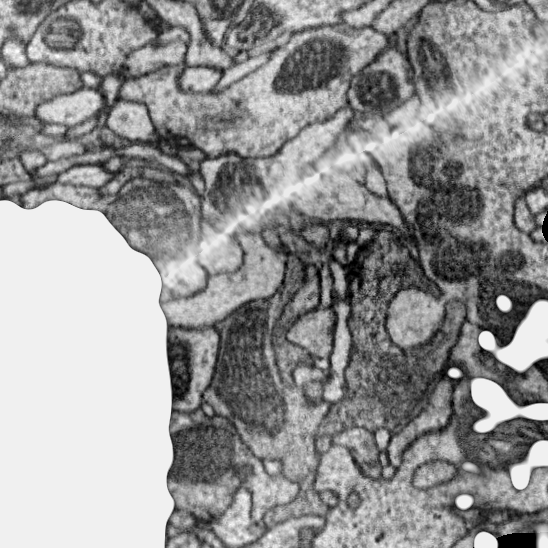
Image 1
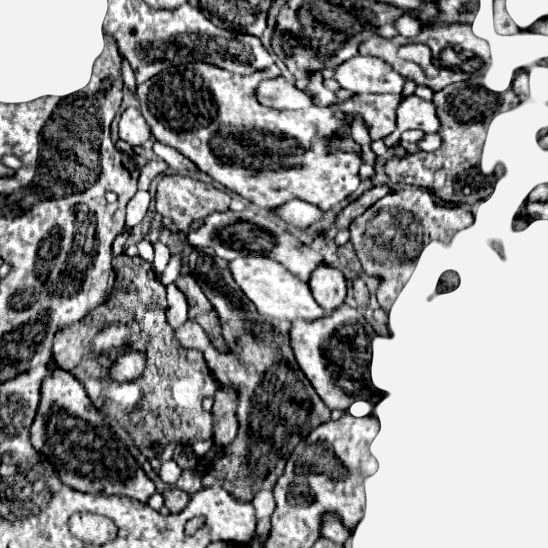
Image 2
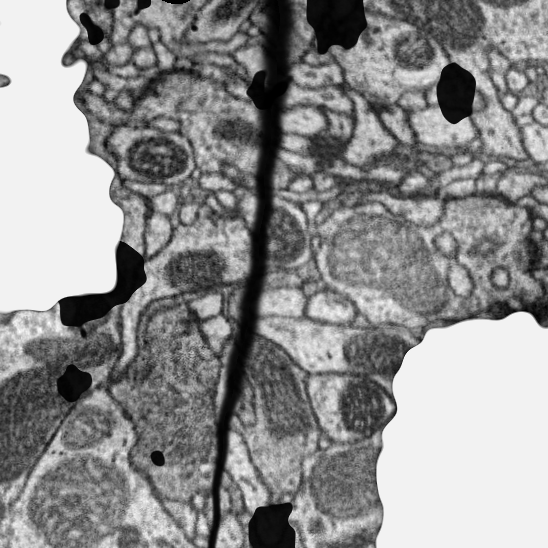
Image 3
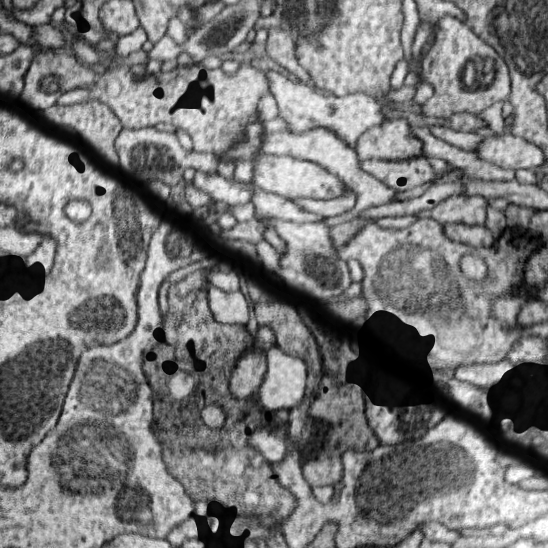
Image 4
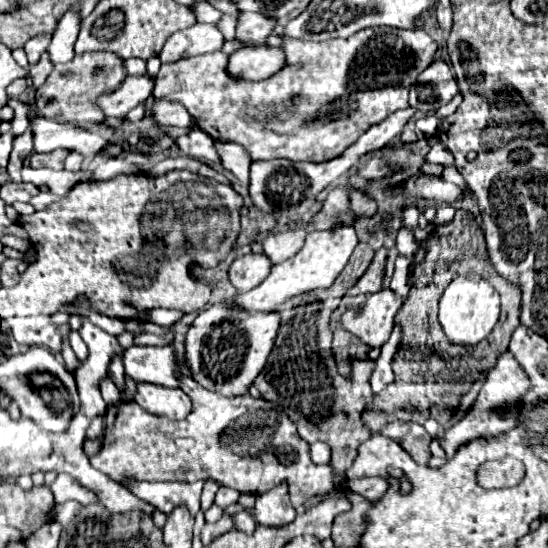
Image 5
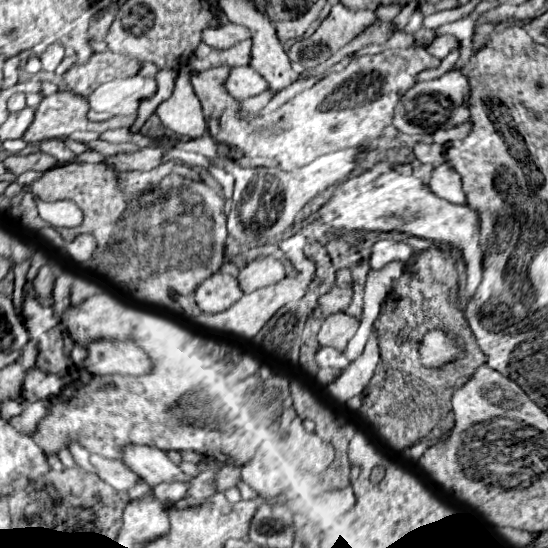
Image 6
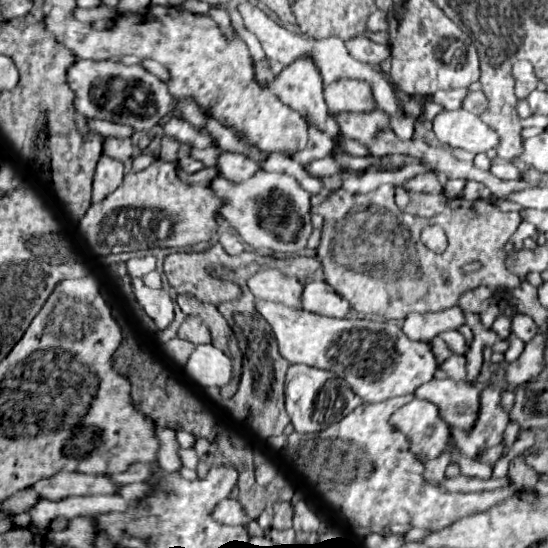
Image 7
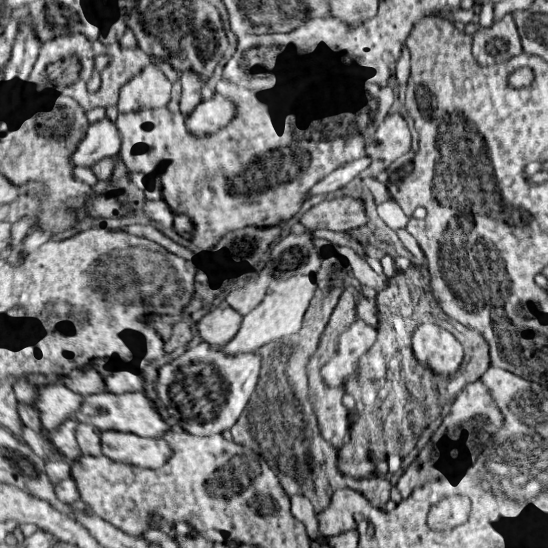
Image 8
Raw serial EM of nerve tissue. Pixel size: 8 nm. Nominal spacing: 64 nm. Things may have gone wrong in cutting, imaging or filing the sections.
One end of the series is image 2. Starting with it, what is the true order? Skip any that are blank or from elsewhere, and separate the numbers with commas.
2, 8, 5, 1, 6, 3, 7, 4

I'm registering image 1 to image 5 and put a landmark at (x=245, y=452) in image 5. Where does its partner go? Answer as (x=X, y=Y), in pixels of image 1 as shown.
(x=196, y=471)

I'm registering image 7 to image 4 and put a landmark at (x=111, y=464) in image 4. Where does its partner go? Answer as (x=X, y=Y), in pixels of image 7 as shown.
(x=67, y=397)

